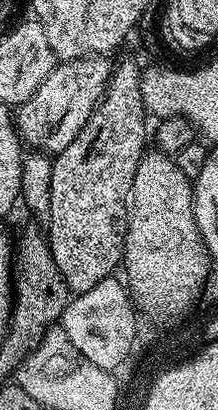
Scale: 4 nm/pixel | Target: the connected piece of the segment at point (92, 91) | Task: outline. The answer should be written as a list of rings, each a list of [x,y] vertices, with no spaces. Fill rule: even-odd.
[[[105,55],[82,56],[79,60],[59,63],[40,82],[36,94],[16,108],[16,127],[23,145],[43,154],[57,154],[80,134],[88,118],[102,101],[102,95],[110,81],[112,64]],[[31,144],[31,145],[30,145]]]

